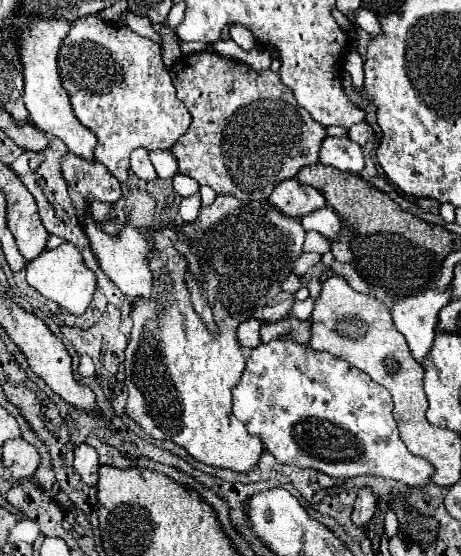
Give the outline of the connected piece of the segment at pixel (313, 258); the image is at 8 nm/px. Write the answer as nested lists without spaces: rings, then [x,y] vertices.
[[[304,253],[302,259],[294,263],[294,273],[296,273],[296,275],[308,273],[310,269],[314,269],[314,267],[320,263],[320,259],[322,259],[322,255],[316,255],[316,253]]]

